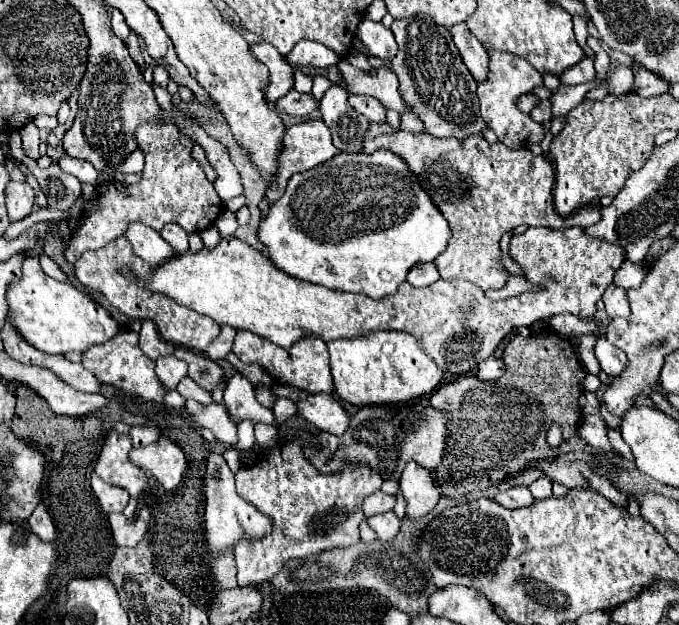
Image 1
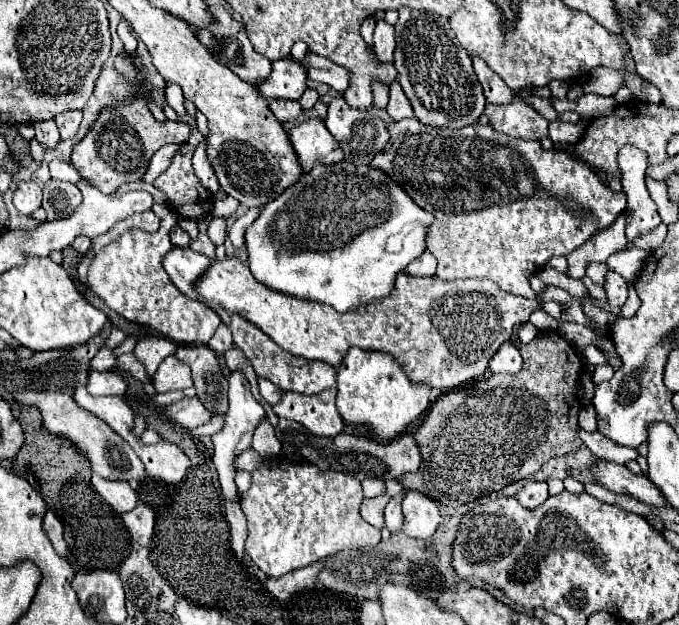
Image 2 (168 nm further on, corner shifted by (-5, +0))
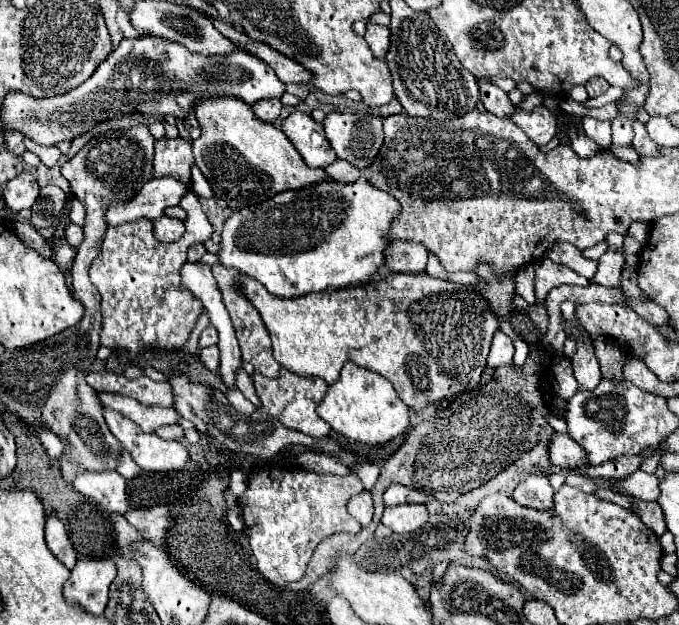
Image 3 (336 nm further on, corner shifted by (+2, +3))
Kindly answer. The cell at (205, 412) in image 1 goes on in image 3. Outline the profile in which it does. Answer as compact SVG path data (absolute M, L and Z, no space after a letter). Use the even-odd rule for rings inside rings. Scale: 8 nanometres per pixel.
M100 394L100 400L102 400L102 406L110 406L120 414L126 414L128 418L132 418L144 432L154 432L158 426L178 424L180 420L180 414L174 406L168 406L168 408L144 406L142 402L120 394Z

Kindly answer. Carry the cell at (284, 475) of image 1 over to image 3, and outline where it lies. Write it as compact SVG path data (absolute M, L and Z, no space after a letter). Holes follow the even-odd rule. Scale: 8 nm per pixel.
M266 466L254 472L246 492L240 496L240 510L258 572L280 588L300 580L314 548L324 538L338 532L360 532L360 524L346 512L346 504L362 490L362 482L354 476L316 474L282 466Z

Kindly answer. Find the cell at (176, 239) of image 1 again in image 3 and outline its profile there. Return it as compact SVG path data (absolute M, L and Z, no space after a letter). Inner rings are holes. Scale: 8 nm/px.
M162 216L154 222L154 236L160 242L176 242L184 236L184 224L178 218L168 218Z

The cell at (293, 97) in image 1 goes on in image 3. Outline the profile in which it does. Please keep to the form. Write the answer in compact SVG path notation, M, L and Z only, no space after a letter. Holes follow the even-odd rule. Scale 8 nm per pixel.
M272 98L272 100L262 100L262 102L256 102L252 106L254 114L260 118L260 120L266 120L266 122L274 122L278 116L280 116L280 110L282 110L282 102Z

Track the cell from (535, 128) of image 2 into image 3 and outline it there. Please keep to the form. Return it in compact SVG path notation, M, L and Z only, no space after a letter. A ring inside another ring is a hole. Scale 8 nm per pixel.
M542 106L542 110L522 110L516 108L510 116L510 120L524 130L524 134L536 144L536 146L544 146L552 140L552 136L556 134L556 118L552 116L552 112Z

